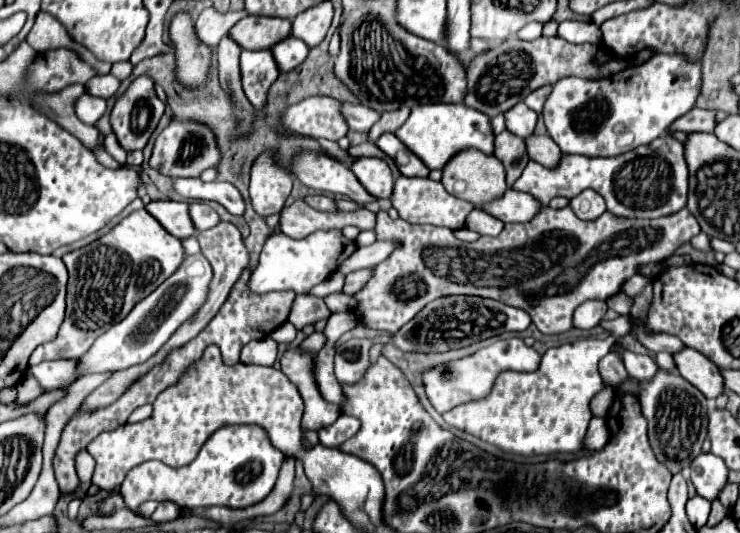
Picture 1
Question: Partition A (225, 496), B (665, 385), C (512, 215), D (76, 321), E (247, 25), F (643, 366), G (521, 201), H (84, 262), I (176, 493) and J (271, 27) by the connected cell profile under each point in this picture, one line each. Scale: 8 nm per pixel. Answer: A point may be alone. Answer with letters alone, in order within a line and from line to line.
A I
B
C G
D H
E J
F

